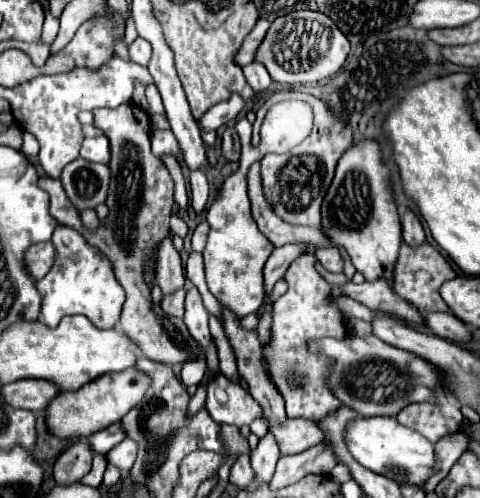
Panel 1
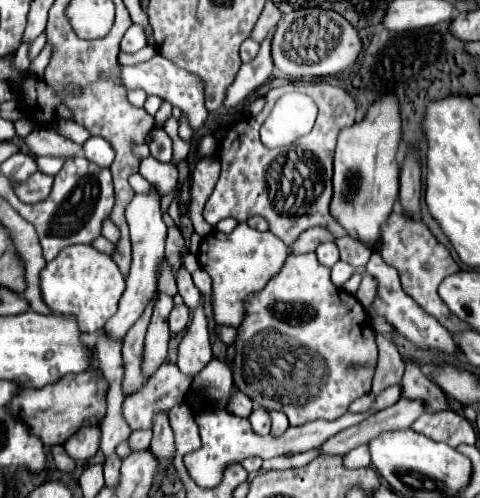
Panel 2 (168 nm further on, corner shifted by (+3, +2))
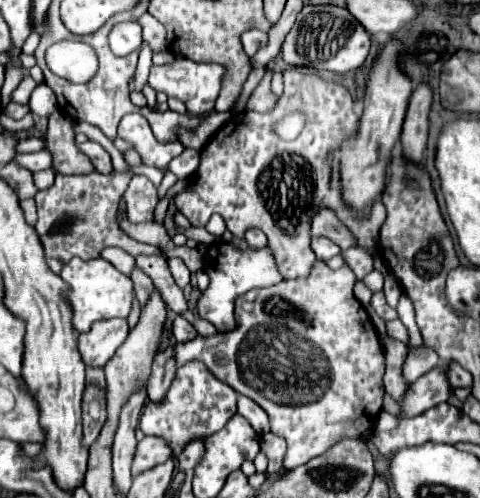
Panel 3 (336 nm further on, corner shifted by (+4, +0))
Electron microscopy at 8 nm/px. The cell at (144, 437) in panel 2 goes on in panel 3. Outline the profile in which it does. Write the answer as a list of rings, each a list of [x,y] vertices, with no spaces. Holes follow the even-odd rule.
[[[186,362],[186,366],[180,366],[176,372],[166,398],[162,398],[162,402],[146,402],[140,416],[140,428],[146,436],[162,436],[168,440],[174,456],[178,456],[190,440],[204,440],[226,426],[228,418],[236,414],[236,398],[238,392],[230,390],[224,382],[218,382],[202,362]]]

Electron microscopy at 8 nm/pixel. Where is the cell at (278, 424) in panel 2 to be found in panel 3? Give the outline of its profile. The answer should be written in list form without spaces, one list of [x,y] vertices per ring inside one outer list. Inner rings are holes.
[[[264,434],[262,442],[260,442],[262,452],[268,456],[270,464],[268,464],[268,474],[278,474],[284,466],[282,466],[282,458],[286,454],[286,442],[280,436],[274,434]]]

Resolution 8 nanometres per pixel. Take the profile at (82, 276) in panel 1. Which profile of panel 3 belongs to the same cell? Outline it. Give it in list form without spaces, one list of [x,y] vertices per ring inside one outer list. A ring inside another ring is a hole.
[[[72,258],[64,266],[60,276],[70,286],[70,304],[74,310],[72,322],[78,332],[88,332],[96,320],[128,318],[128,314],[132,310],[132,300],[134,300],[134,284],[126,274],[118,272],[104,258],[94,258],[88,262],[84,262],[80,258]]]

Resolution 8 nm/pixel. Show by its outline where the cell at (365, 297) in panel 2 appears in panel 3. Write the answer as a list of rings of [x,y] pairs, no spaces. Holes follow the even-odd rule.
[[[372,270],[372,272],[364,278],[364,284],[366,284],[372,292],[378,292],[378,290],[382,288],[382,284],[384,284],[384,278],[382,278],[382,274],[378,274],[378,270]]]

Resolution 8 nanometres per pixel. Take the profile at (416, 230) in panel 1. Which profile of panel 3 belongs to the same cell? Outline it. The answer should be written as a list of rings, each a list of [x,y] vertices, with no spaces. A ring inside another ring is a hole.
[[[416,86],[410,98],[410,106],[402,128],[402,150],[406,152],[406,158],[418,164],[422,162],[422,150],[428,138],[430,106],[432,106],[430,86]]]

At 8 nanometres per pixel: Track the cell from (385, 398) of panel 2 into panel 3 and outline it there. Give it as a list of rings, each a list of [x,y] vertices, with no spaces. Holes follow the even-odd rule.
[[[422,344],[416,348],[410,348],[408,358],[404,362],[404,376],[408,382],[414,382],[416,378],[420,378],[422,374],[426,374],[428,370],[436,368],[440,364],[440,358],[436,354],[434,348]]]

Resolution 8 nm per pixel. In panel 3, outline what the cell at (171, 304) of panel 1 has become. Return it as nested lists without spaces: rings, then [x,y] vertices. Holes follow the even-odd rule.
[[[176,316],[174,326],[172,326],[172,334],[174,334],[176,342],[188,342],[188,340],[194,340],[194,336],[198,336],[194,326],[182,316]]]

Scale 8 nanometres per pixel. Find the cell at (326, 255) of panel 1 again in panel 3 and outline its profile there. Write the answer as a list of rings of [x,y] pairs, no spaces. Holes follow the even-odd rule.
[[[312,238],[312,250],[316,254],[318,260],[330,260],[332,256],[340,254],[340,246],[336,246],[334,242],[330,242],[328,238]]]

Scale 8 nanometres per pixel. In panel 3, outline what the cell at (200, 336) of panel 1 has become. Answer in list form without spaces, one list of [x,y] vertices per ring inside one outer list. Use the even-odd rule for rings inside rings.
[[[168,258],[168,264],[170,264],[170,272],[176,280],[176,284],[180,288],[188,286],[190,284],[190,270],[186,268],[186,264],[182,262],[182,258]]]

